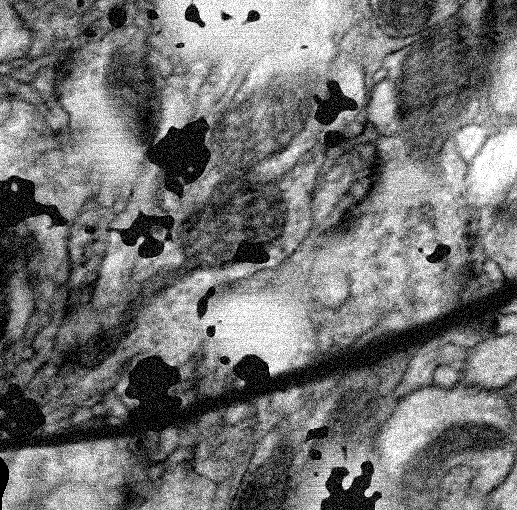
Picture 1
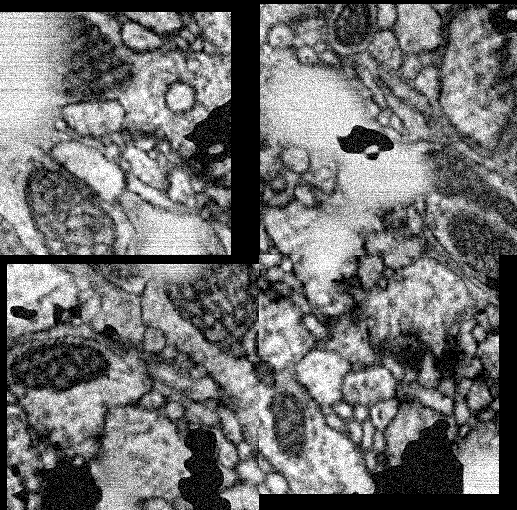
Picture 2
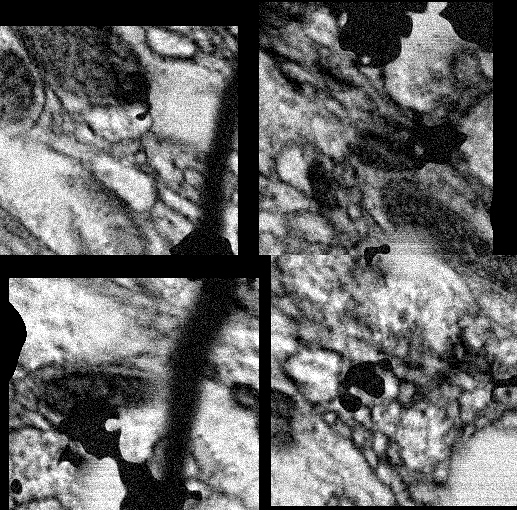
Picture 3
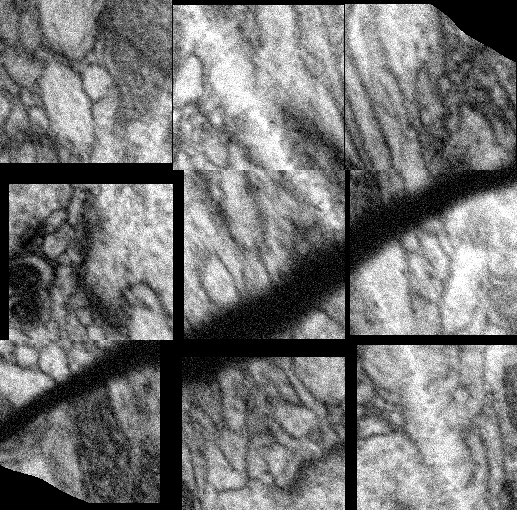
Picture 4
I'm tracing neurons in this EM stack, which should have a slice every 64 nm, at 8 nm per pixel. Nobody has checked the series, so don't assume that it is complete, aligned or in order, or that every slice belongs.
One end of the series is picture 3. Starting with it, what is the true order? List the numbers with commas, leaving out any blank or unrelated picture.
3, 2, 1, 4

